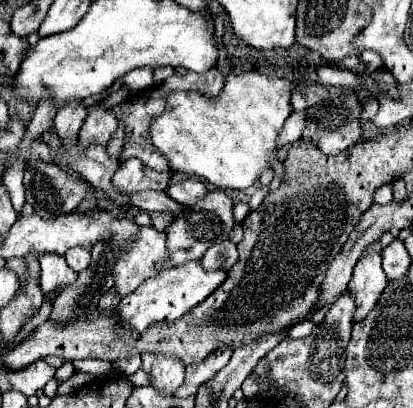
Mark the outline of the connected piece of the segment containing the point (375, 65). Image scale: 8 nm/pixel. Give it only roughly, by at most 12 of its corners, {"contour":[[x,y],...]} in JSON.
{"contour":[[370,50],[360,54],[364,62],[364,74],[372,74],[382,68],[380,54]]}

